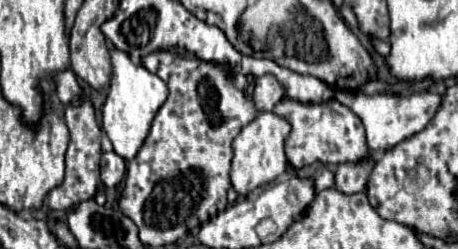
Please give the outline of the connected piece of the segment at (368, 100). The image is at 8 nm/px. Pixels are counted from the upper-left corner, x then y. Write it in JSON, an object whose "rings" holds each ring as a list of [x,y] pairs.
{"rings":[[[337,92],[337,100],[351,108],[363,122],[365,132],[367,132],[367,146],[371,152],[387,152],[395,148],[399,142],[415,136],[425,128],[425,124],[433,118],[441,104],[439,94],[431,92],[421,92],[421,94],[411,94],[411,96],[391,96],[391,94],[377,94],[377,96],[367,96],[361,92]]]}

